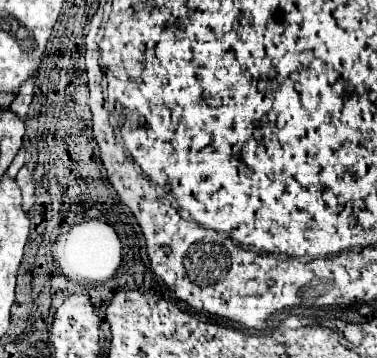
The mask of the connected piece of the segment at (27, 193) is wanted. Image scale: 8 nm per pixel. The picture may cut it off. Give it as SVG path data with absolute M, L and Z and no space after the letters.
M22 167L22 169L18 171L18 175L16 175L16 183L18 183L18 187L22 189L22 199L24 199L22 205L24 205L24 211L30 211L32 205L34 205L34 189L36 189L32 171L30 171L28 167Z

